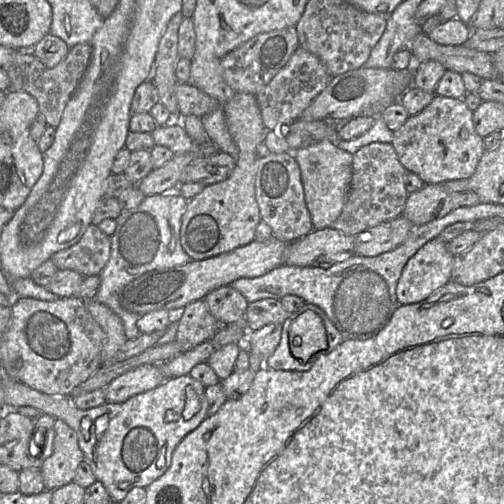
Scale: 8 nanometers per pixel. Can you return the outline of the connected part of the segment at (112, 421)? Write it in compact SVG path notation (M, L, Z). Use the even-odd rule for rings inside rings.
M4 373L4 378L2 379L2 389L4 391L4 406L6 409L13 409L13 408L20 408L20 407L35 407L42 414L49 414L53 416L55 419L61 419L64 422L66 422L77 434L79 447L81 448L84 454L84 461L86 461L91 466L91 469L95 474L96 479L101 483L103 483L103 485L106 487L111 497L111 501L117 501L119 503L126 497L129 491L134 487L146 488L156 479L161 477L170 467L172 462L172 454L175 448L177 447L177 445L182 441L182 439L187 434L189 434L191 431L196 429L202 423L202 421L205 420L206 417L208 416L207 414L208 402L205 396L206 387L200 381L194 379L189 374L166 379L163 383L161 383L157 387L151 390L148 390L146 392L137 394L135 396L132 396L131 398L127 399L125 402L122 402L122 403L105 402L102 405L99 405L97 407L90 408L87 410L82 410L77 408L73 404L73 399L70 396L55 396L55 395L48 395L48 394L41 393L21 383L17 379L7 379L7 376L5 375L5 373Z

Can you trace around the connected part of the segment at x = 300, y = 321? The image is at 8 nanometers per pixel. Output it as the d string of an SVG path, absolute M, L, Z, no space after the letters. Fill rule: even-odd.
M305 311L292 323L289 347L292 355L300 361L316 357L327 348L328 338L322 319L313 311Z

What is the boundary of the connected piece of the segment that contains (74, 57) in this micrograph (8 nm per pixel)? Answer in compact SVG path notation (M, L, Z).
M90 43L77 44L70 48L66 57L55 67L46 67L31 50L16 51L12 59L4 65L10 78L8 91L27 92L38 102L39 112L45 117L47 126L56 128L61 121L67 102L81 82L92 56Z

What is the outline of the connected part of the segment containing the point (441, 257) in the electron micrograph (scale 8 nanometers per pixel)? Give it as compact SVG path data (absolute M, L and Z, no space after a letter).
M434 238L423 245L407 262L399 278L396 295L401 305L418 303L451 281L454 256L448 251L447 243Z

